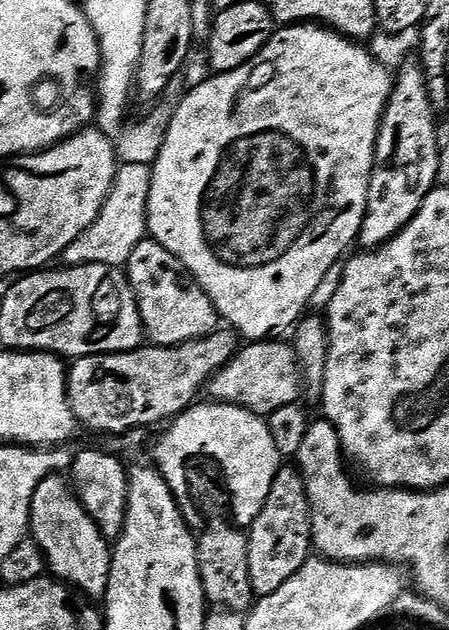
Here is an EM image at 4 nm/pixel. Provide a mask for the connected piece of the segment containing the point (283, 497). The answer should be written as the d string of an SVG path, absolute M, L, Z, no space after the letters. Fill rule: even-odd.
M293 466L282 467L271 486L271 494L255 522L247 529L249 537L249 577L258 597L270 596L291 579L311 558L313 521L309 498L305 494L305 478Z

